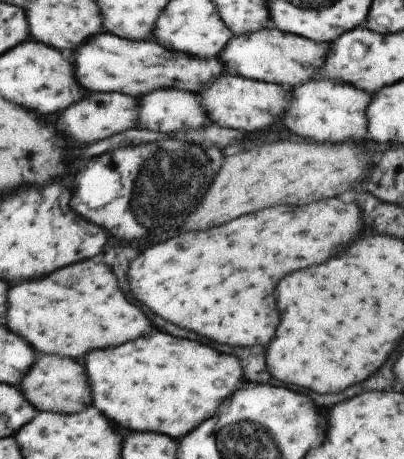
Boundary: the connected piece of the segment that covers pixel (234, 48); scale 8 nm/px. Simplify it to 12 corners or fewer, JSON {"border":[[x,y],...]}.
{"border":[[268,27],[220,52],[227,74],[287,89],[315,79],[330,43]]}

